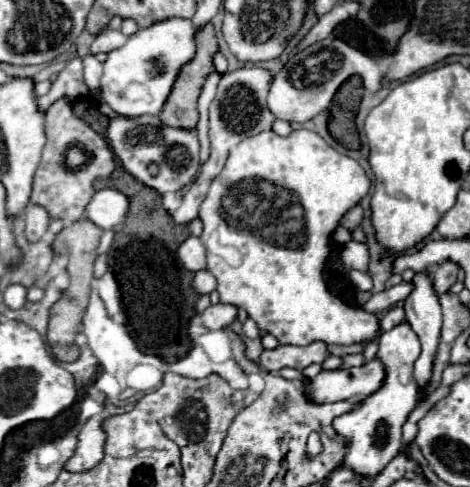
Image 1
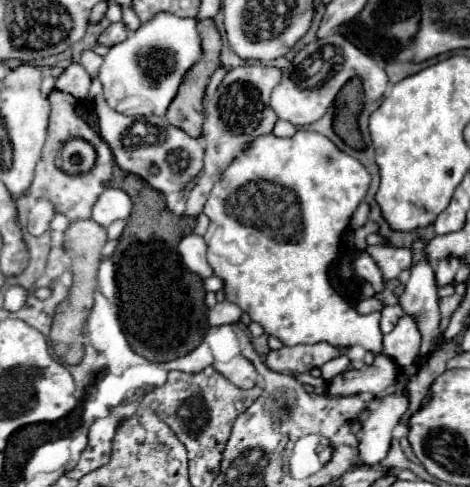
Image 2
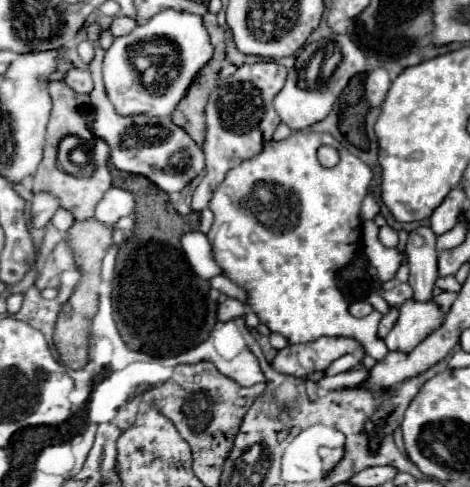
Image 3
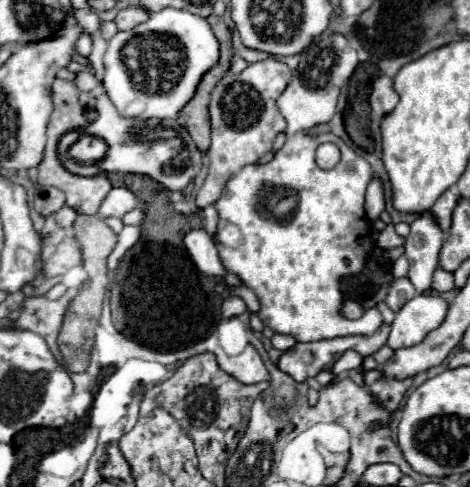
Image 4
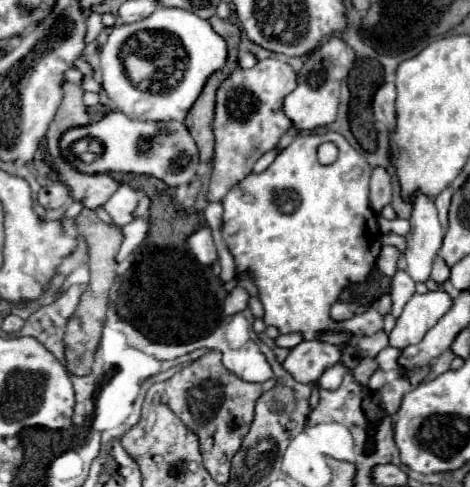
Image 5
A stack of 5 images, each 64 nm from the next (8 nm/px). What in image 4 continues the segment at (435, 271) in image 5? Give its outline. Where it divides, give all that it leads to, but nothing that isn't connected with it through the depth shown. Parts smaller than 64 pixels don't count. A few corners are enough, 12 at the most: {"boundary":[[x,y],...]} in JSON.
{"boundary":[[442,268],[434,272],[434,286],[438,292],[454,288],[452,274]]}

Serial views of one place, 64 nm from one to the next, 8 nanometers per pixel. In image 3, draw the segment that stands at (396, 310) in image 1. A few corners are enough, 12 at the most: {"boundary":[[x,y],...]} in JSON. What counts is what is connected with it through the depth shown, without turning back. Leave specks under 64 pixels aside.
{"boundary":[[390,308],[390,312],[382,318],[382,326],[378,330],[380,338],[392,330],[398,308]]}

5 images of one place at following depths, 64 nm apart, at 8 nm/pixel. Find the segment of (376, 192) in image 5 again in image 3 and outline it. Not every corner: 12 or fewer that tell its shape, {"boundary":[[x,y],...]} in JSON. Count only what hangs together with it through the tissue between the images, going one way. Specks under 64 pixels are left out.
{"boundary":[[374,194],[364,198],[360,218],[362,222],[374,220],[380,204]]}

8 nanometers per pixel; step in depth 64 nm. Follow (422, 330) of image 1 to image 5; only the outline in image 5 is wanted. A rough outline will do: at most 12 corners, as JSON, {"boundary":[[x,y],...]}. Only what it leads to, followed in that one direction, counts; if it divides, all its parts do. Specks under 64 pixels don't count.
{"boundary":[[422,192],[412,198],[406,236],[408,274],[426,282],[442,244],[436,206]]}

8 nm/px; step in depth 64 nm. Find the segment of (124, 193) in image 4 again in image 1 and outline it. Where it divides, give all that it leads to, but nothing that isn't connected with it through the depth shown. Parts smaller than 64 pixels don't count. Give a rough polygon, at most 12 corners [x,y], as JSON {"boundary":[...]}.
{"boundary":[[114,188],[96,192],[86,218],[102,230],[122,224],[128,200]]}

